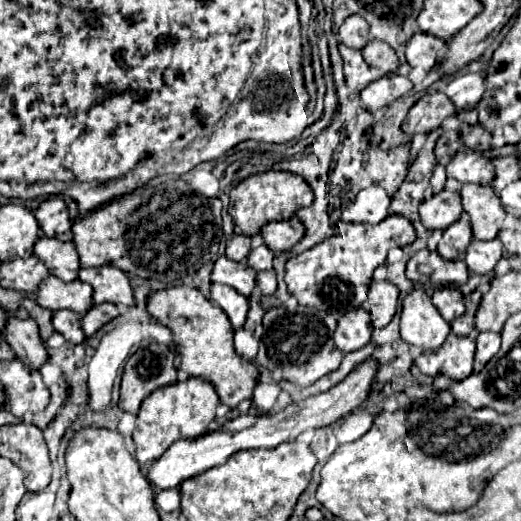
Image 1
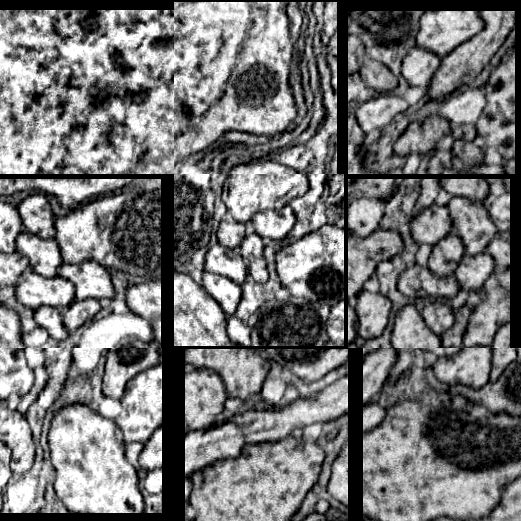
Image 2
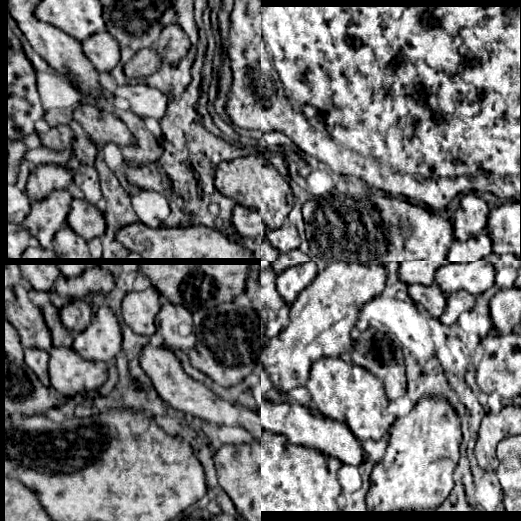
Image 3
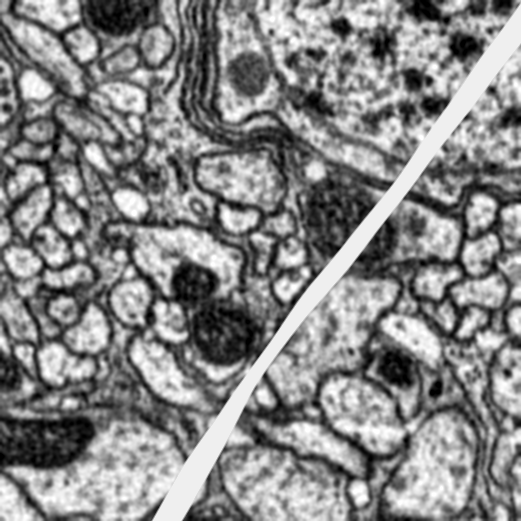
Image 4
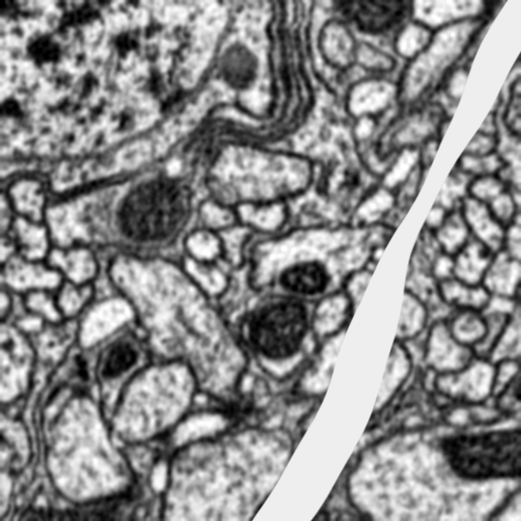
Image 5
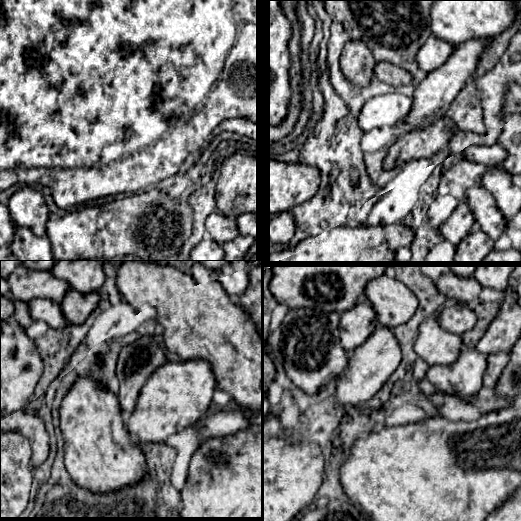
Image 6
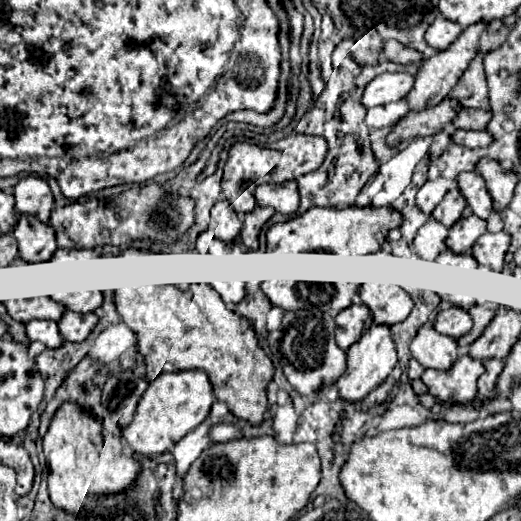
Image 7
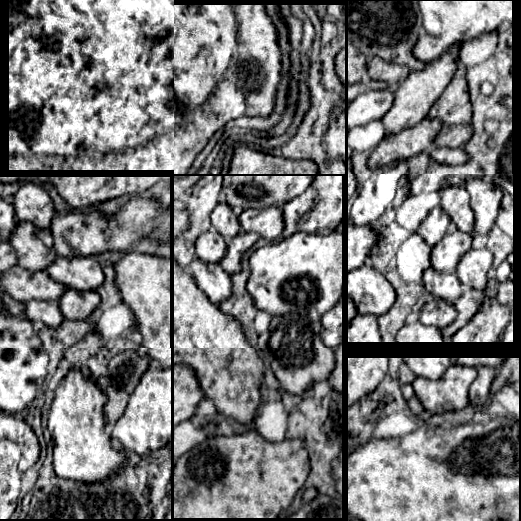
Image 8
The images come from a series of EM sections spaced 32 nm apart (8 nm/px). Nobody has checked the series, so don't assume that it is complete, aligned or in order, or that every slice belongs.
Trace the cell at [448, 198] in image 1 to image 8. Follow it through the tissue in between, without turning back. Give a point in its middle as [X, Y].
[434, 229]

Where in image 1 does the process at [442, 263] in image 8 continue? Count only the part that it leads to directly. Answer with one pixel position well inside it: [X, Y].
[454, 244]

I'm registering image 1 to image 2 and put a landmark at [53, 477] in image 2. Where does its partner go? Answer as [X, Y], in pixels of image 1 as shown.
[67, 494]

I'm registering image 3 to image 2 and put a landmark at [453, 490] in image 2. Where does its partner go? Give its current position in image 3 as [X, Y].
[87, 495]

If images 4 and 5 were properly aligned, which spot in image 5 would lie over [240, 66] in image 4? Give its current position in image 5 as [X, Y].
[249, 60]

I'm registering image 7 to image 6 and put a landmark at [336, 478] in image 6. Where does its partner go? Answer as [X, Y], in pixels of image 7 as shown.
[332, 478]

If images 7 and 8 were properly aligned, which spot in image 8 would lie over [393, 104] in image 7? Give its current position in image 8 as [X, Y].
[376, 122]

